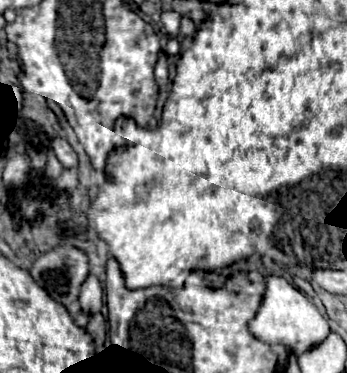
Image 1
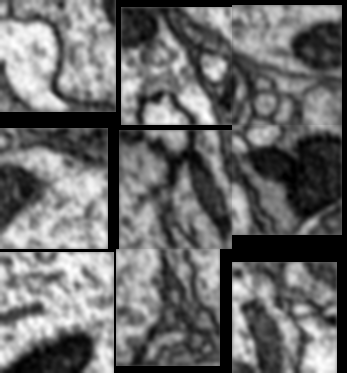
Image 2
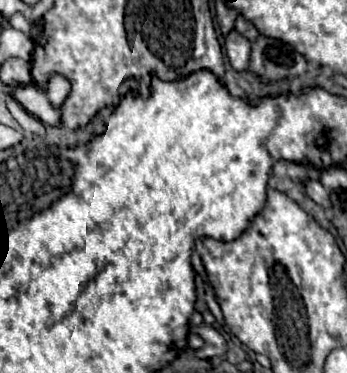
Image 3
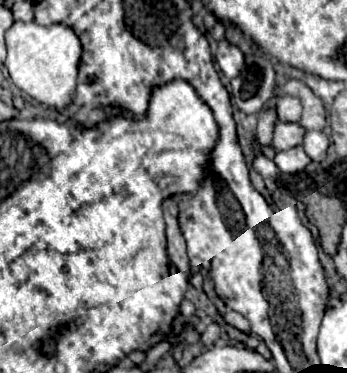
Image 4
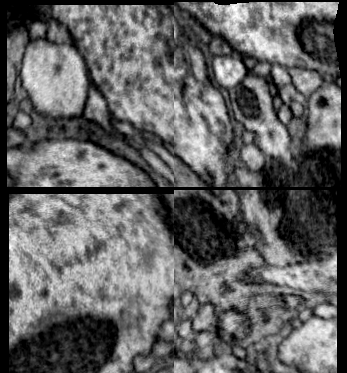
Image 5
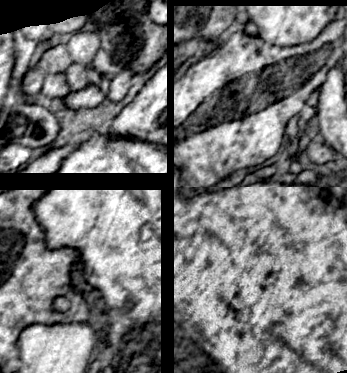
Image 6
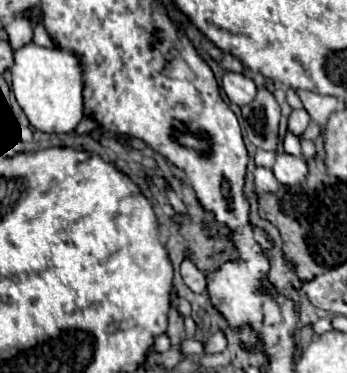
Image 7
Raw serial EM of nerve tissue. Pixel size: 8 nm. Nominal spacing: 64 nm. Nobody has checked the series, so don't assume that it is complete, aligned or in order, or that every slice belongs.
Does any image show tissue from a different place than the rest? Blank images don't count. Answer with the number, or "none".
none

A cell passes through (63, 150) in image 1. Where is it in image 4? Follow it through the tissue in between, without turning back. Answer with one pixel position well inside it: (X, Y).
(266, 168)

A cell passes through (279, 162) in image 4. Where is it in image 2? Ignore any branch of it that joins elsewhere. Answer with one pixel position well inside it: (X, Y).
(262, 136)

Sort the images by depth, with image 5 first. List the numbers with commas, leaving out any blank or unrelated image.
5, 7, 2, 4, 6, 1, 3

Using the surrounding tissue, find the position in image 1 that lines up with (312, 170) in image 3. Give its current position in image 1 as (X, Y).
(54, 163)

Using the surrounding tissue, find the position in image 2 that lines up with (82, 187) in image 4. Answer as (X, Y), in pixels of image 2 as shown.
(79, 210)

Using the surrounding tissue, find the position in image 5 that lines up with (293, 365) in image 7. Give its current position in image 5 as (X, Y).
(279, 346)

